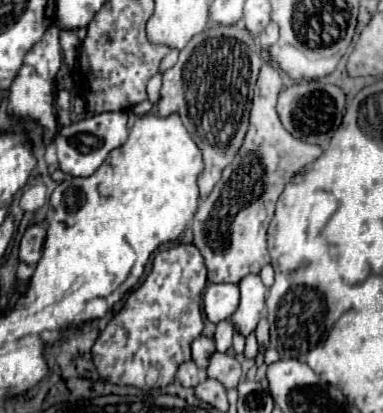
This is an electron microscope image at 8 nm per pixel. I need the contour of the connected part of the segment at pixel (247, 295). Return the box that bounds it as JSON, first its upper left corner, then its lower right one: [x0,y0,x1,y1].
[229,275,267,337]

